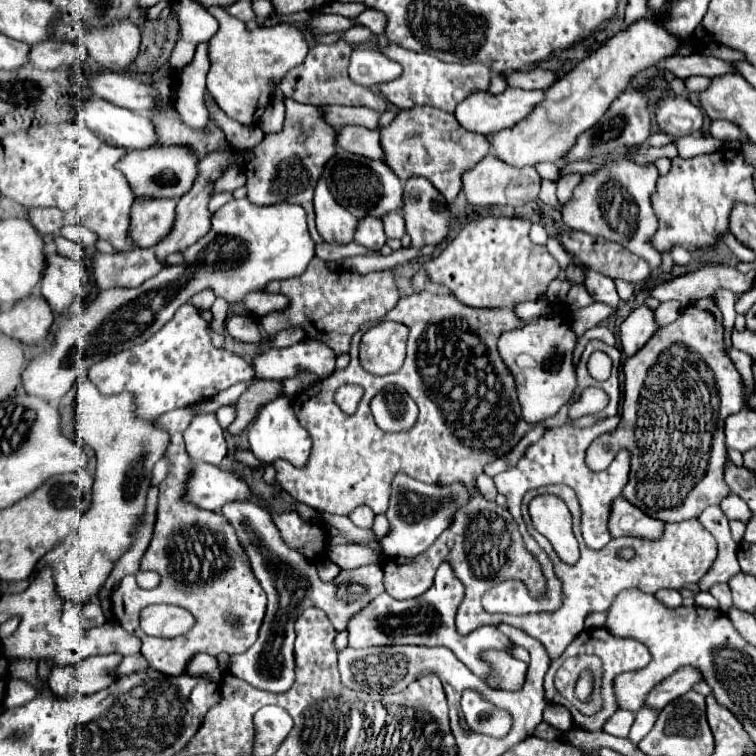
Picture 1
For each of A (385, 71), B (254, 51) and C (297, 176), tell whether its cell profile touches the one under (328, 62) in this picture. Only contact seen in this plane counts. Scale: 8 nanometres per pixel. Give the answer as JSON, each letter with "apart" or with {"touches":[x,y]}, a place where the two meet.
{"A":{"touches":[349,74]},"B":{"touches":[296,65]},"C":{"touches":[301,102]}}

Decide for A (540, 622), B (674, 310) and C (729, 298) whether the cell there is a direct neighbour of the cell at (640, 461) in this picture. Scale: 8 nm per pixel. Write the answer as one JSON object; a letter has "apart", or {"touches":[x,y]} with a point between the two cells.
{"A":{"touches":[681,521]},"B":{"touches":[675,320]},"C":{"touches":[721,323]}}

